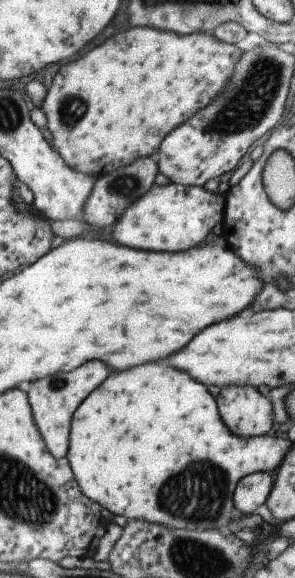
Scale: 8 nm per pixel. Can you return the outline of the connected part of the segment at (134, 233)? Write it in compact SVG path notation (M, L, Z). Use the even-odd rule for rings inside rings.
M169 182L166 185L153 184L142 197L132 201L122 212L118 219L118 225L112 225L112 237L126 247L144 249L144 251L184 251L190 247L196 247L200 241L208 237L212 227L220 224L224 215L224 196L210 193L202 186L184 186Z

